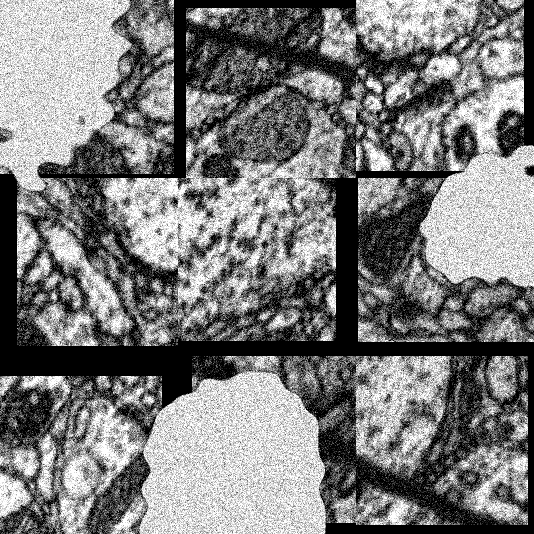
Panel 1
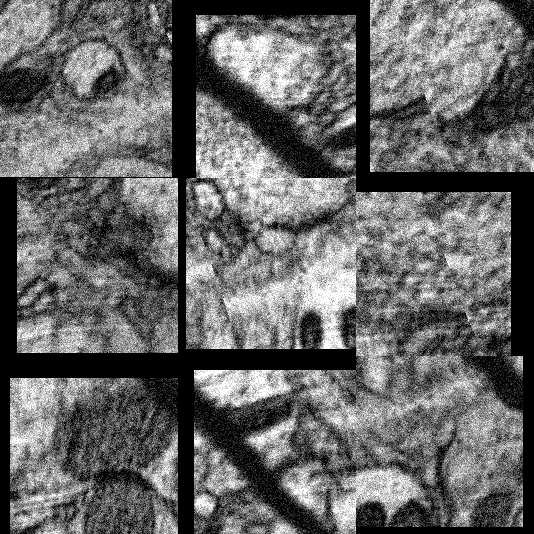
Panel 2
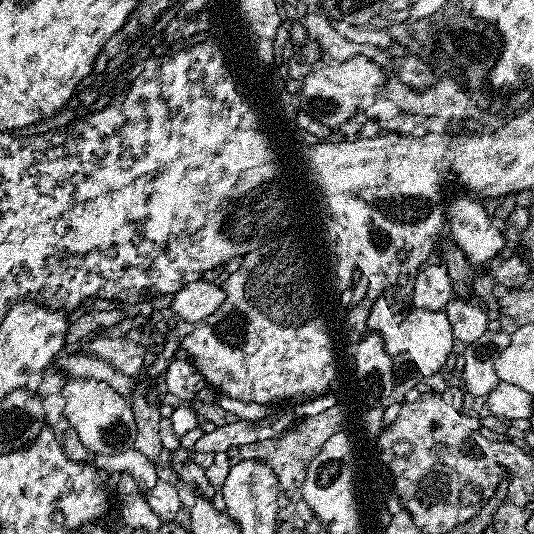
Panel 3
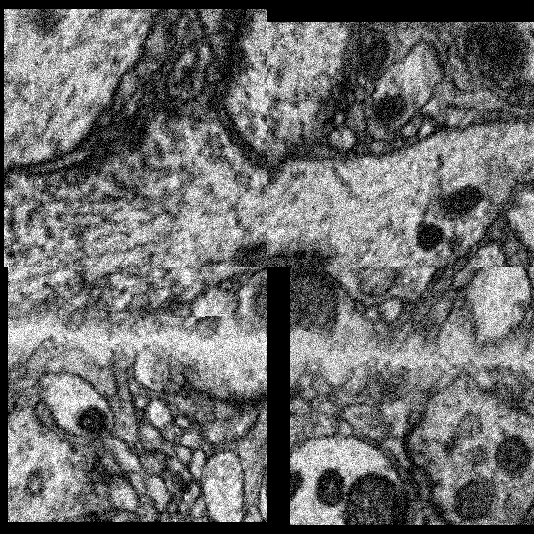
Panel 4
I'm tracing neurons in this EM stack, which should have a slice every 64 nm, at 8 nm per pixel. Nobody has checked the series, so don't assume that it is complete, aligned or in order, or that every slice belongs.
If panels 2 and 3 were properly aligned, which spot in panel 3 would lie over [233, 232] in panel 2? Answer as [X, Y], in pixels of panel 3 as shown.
[209, 411]

